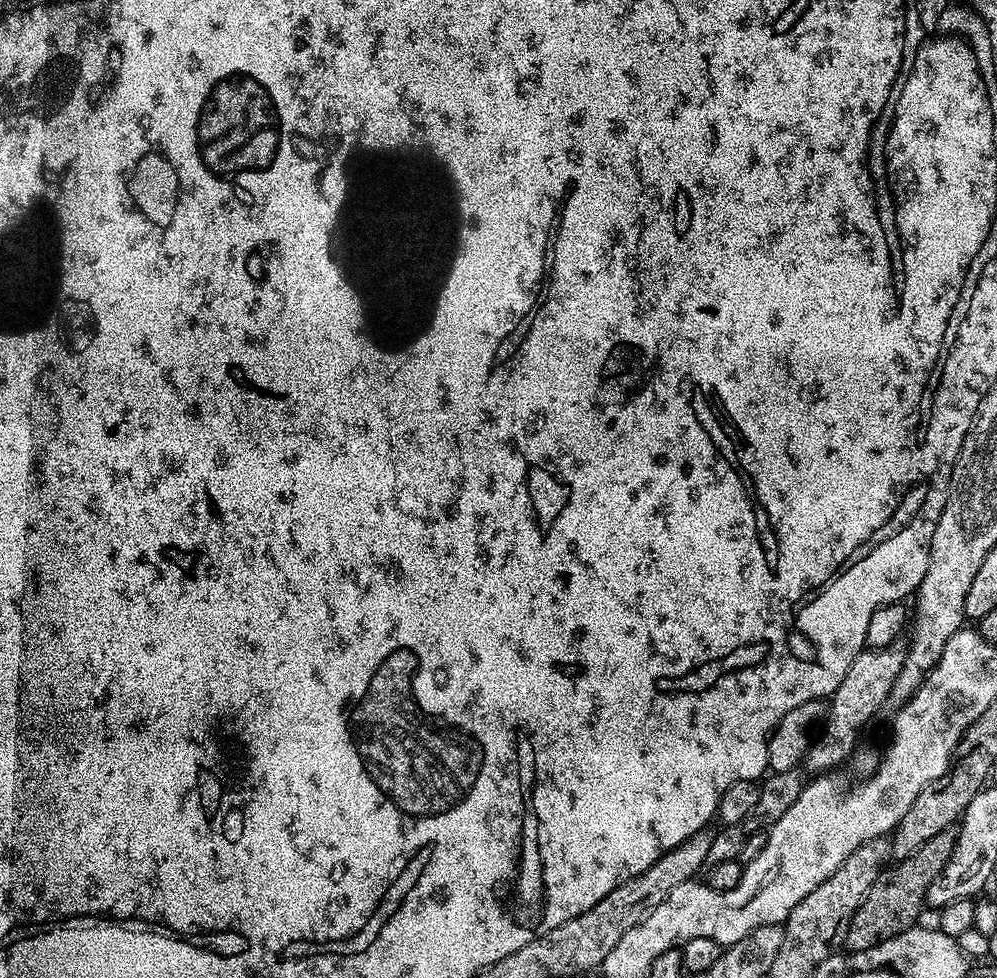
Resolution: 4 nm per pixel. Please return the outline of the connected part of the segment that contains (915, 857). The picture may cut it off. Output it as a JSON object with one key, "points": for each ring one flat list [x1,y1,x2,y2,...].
{"points":[[955,827,942,830,934,834,934,838,922,842,922,846,914,854,904,860,896,860,881,871,850,922,850,930,844,939,849,953,857,954,860,950,879,948,882,942,886,942,886,938,902,934,919,921,916,919,919,918,920,911,925,911,924,899,926,890,930,890,930,882,934,882,934,878,942,874,946,862,950,862,950,854,954,854,956,834]]}

